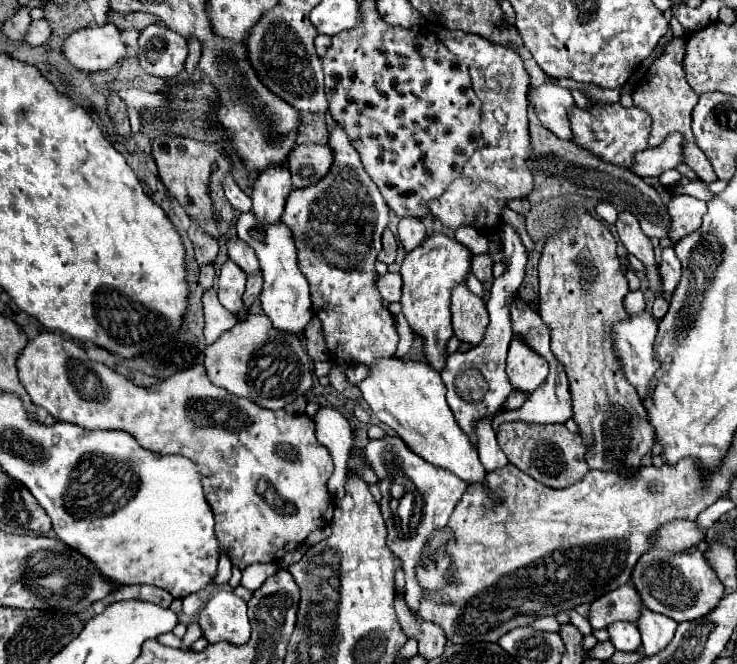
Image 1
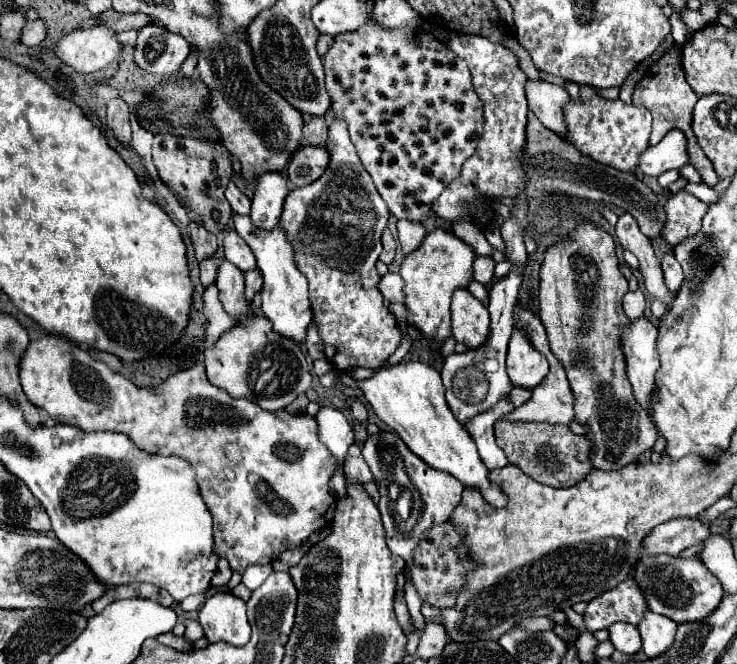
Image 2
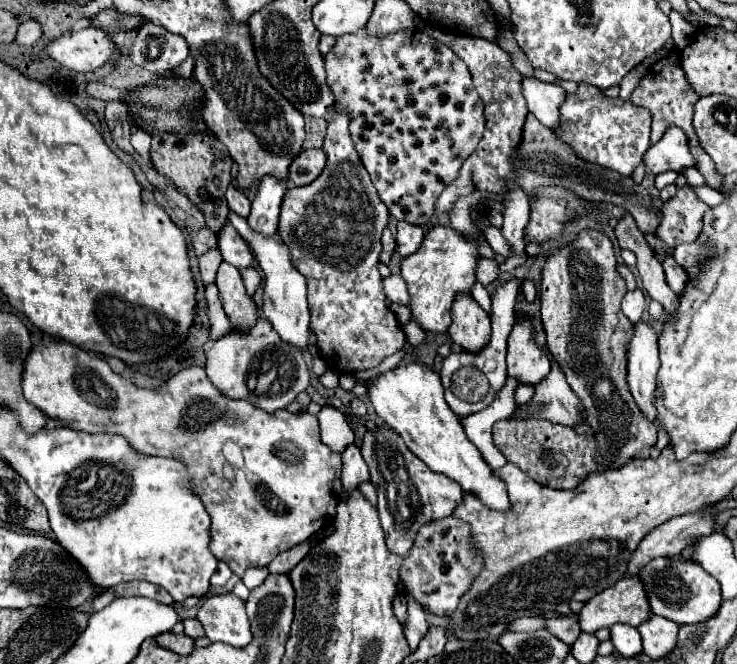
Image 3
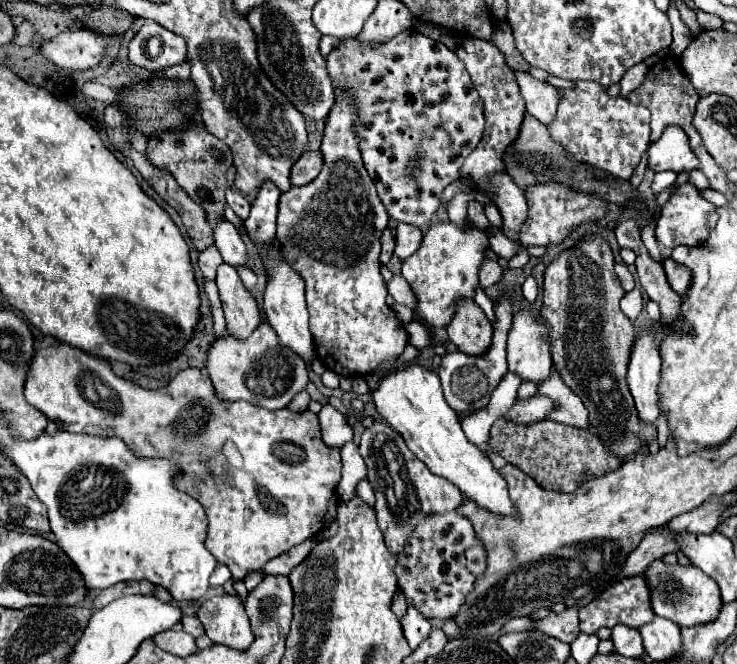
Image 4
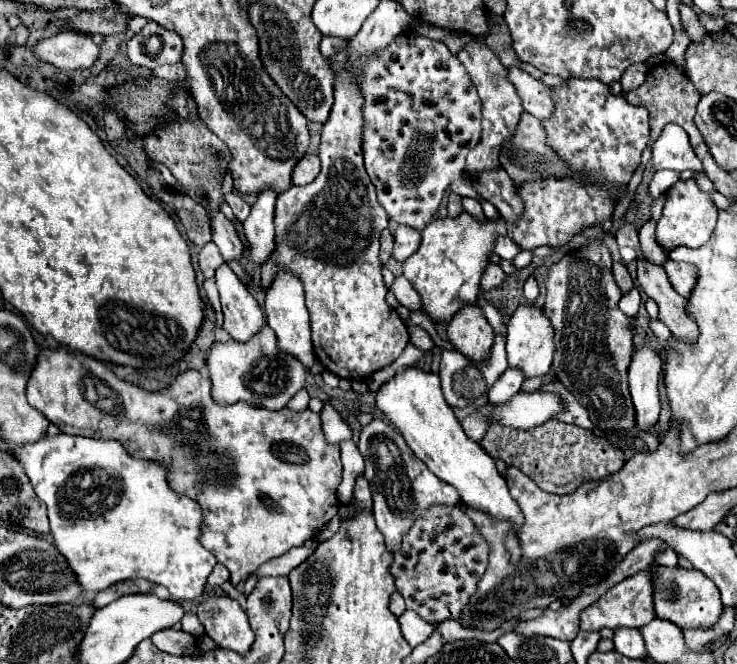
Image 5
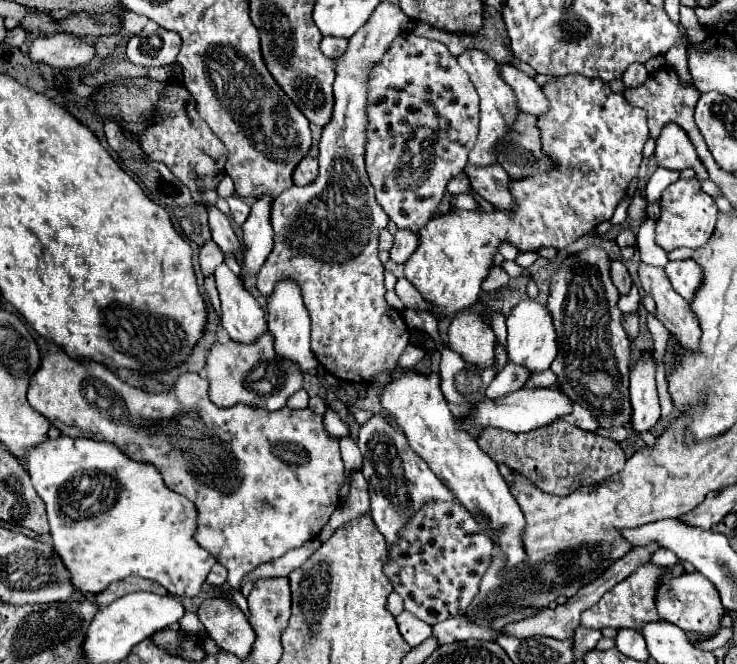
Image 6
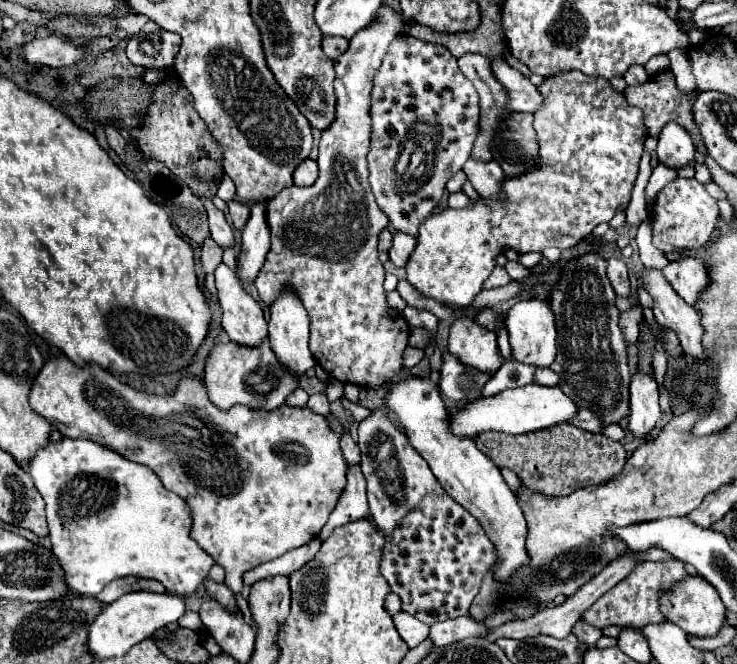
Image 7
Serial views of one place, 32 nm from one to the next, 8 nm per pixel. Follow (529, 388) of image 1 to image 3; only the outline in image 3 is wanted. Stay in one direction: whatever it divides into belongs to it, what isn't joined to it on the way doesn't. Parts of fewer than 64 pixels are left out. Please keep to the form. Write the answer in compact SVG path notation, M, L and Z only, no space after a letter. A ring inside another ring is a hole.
M518 318L508 338L508 376L518 384L538 384L550 372L546 352L534 342L534 328L528 318Z

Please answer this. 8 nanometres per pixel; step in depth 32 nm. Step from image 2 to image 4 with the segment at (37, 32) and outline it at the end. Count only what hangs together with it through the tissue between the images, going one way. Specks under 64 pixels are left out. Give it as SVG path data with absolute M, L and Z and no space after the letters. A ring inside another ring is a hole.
M22 22L22 24L16 28L16 36L14 36L12 42L16 42L18 46L28 46L28 44L32 44L34 36L36 36L34 26L32 26L30 22Z

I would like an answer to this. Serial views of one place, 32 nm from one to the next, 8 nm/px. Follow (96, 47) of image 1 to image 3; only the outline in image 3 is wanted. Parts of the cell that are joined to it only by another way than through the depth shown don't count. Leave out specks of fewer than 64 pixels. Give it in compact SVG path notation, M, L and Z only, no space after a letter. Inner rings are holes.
M84 28L78 32L66 32L46 52L62 66L74 72L94 72L106 62L118 58L116 44L104 28Z

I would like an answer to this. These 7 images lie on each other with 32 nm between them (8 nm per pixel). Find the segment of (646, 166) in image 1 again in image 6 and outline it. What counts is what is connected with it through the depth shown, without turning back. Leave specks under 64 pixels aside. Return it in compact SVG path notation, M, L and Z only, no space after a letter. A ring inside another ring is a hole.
M666 124L664 126L662 134L656 140L654 162L660 168L678 170L678 172L692 168L698 174L698 180L708 178L706 168L698 160L688 134L678 124Z

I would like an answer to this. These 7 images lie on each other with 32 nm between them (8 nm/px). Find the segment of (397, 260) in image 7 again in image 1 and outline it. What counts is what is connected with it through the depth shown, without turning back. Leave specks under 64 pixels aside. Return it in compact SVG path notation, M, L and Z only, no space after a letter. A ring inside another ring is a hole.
M406 216L398 224L398 238L400 238L404 250L410 252L410 250L418 248L426 240L426 226L422 224L422 220Z

